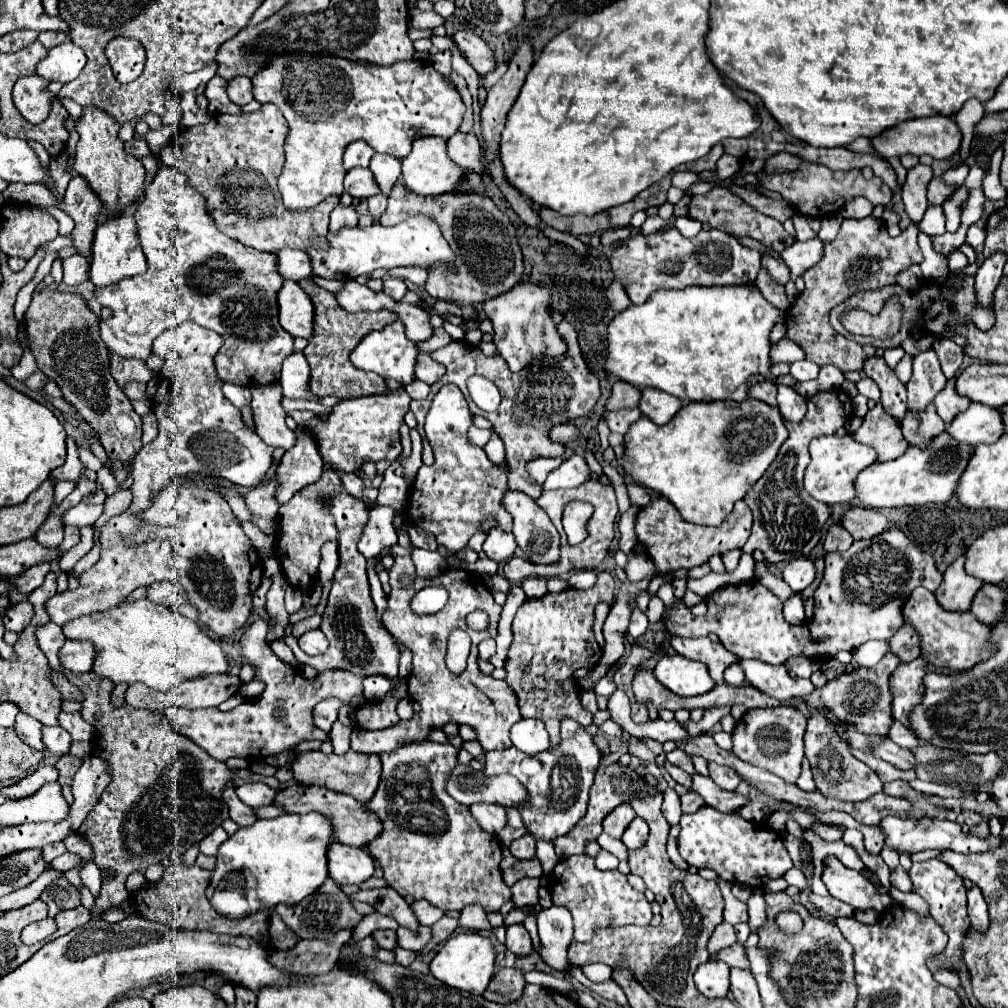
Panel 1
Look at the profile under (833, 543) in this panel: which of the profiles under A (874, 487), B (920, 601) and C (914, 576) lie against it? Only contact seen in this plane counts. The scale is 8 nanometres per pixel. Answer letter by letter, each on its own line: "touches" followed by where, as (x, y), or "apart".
A: apart
B: apart
C: touches (839, 551)

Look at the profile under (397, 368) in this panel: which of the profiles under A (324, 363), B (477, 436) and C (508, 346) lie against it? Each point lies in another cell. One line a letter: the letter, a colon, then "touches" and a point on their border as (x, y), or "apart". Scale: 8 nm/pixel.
A: touches (359, 343)
B: apart
C: apart

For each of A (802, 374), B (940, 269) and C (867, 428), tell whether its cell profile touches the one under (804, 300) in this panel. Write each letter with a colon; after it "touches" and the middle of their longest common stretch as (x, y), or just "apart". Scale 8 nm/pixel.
A: touches (813, 362)
B: touches (919, 246)
C: apart

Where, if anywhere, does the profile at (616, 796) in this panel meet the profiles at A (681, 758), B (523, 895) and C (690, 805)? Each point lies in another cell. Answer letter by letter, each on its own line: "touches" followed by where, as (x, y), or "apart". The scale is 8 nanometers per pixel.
A: apart
B: apart
C: apart

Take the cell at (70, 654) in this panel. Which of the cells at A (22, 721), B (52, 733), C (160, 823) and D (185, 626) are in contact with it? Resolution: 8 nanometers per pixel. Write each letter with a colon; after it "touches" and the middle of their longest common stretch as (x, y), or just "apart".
A: apart
B: apart
C: touches (76, 672)
D: touches (92, 645)

